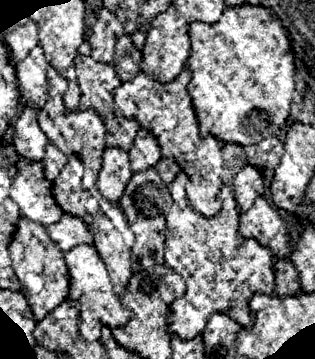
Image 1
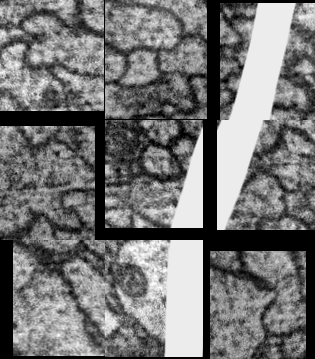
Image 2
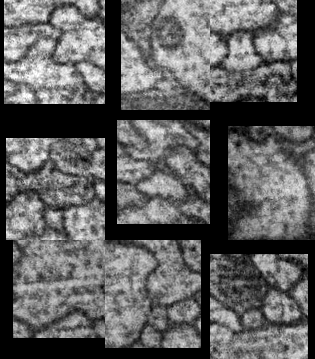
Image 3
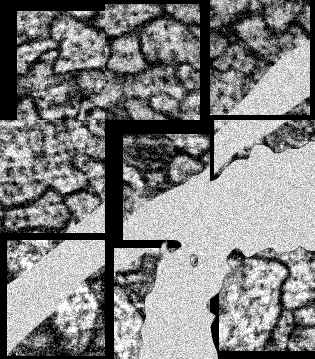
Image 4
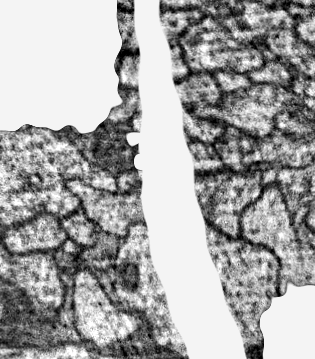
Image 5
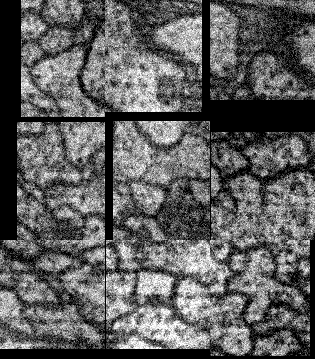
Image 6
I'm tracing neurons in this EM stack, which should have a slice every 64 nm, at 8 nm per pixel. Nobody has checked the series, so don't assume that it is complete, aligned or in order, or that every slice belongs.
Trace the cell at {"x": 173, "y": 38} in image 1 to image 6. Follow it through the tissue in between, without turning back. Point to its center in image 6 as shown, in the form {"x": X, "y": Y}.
{"x": 85, "y": 128}

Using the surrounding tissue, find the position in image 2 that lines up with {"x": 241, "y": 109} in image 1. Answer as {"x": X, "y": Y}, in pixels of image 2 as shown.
{"x": 151, "y": 280}

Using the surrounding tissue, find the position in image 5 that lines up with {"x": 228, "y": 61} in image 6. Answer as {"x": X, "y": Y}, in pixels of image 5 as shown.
{"x": 85, "y": 288}

